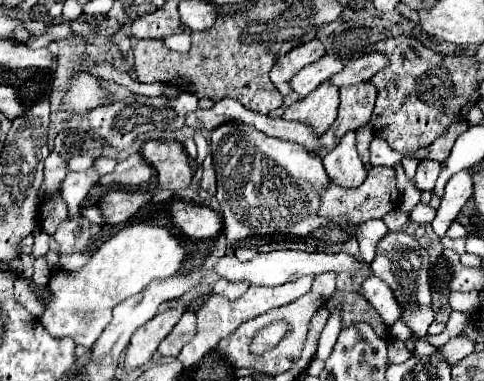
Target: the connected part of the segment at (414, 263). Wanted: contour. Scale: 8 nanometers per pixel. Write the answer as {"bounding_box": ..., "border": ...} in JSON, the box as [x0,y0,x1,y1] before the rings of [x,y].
{"bounding_box":[371,231,435,337],"border":[[[389,231],[375,247],[375,257],[371,261],[371,271],[397,293],[397,301],[405,305],[405,313],[401,319],[411,327],[411,331],[419,337],[427,335],[427,327],[433,323],[435,313],[429,309],[431,305],[431,289],[429,289],[429,253],[427,249],[413,237],[403,231]]]}

